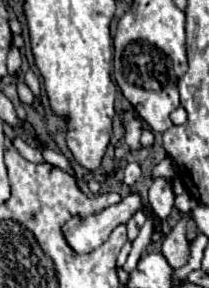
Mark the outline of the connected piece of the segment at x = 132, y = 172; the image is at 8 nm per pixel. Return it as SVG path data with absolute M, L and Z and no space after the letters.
M130 162L126 168L124 168L124 178L122 178L122 182L124 184L134 184L138 178L140 178L140 166L136 164L136 162Z

